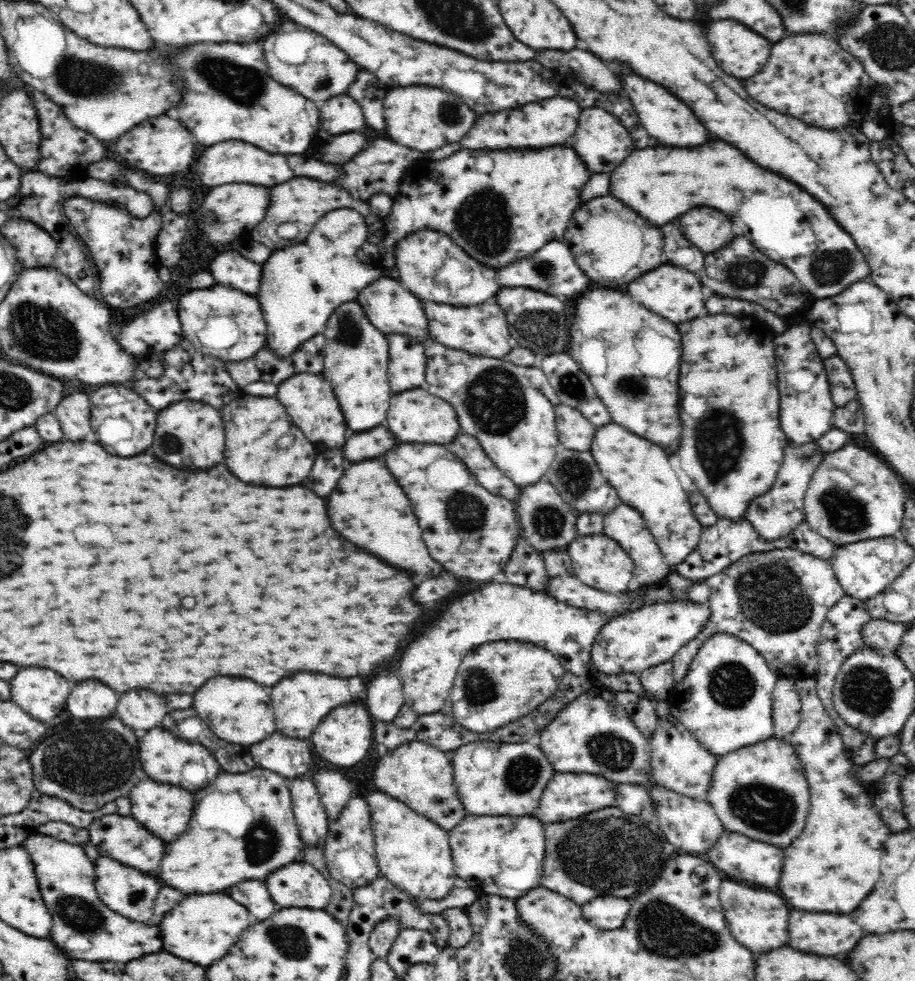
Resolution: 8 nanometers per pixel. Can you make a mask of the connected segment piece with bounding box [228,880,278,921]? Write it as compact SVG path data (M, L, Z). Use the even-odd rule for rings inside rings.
M248 880L248 882L240 882L238 886L233 886L228 890L230 890L228 894L236 902L240 902L249 910L253 921L267 920L274 912L277 912L278 906L262 882Z

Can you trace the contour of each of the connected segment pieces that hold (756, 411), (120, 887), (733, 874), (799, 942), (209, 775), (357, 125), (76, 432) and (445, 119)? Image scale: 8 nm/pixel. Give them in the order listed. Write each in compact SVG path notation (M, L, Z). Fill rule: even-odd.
M706 314L681 323L678 329L682 348L678 384L680 396L684 396L680 399L682 438L678 450L682 468L706 496L708 504L720 519L743 518L752 500L772 488L784 458L784 446L788 442L778 422L780 398L775 346L764 331L749 324L741 316Z
M101 855L94 862L94 870L97 895L110 910L134 922L142 922L144 925L152 922L152 916L154 916L152 908L160 892L160 882L156 878L152 878L150 874L146 876L140 870L134 870L113 858Z
M724 830L714 847L708 850L707 860L722 872L726 872L730 878L744 880L758 886L776 886L782 872L783 853L780 847L753 840L745 834Z
M792 910L790 912L790 922L788 922L788 932L790 932L790 946L794 950L802 952L814 952L820 956L834 956L842 952L850 952L854 944L864 936L860 926L850 918L850 916L838 916L838 914L810 914L802 910Z
M160 728L150 730L140 738L140 760L142 760L144 772L148 774L150 780L176 784L190 792L197 792L210 786L215 782L216 776L222 772L217 758L214 758L204 746L194 744L194 742L192 744L182 742L182 740L174 738L170 732L160 730ZM188 764L192 764L192 766L186 768Z
M347 93L338 95L319 106L320 130L338 135L364 130L366 124L360 106Z
M72 394L62 398L54 413L59 420L63 441L86 440L90 436L90 401L86 394Z
M406 86L388 92L384 116L388 120L390 138L396 144L416 149L418 152L432 152L444 144L460 142L474 126L478 113L468 108L460 98L438 90L433 86Z

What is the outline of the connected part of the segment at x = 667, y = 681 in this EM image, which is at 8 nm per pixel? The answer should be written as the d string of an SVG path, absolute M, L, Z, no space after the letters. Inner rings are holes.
M668 660L662 662L662 664L647 668L638 674L641 687L649 692L650 699L654 703L667 700L669 691L675 685L673 672L672 661Z

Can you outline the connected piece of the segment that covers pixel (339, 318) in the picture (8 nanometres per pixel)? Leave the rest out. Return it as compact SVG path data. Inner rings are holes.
M356 300L334 310L327 320L323 335L325 354L322 375L331 382L349 434L352 434L352 430L360 432L384 424L390 398L394 396L387 375L389 358L386 335L368 322L365 311Z

